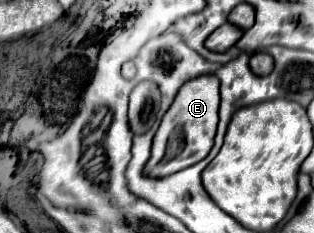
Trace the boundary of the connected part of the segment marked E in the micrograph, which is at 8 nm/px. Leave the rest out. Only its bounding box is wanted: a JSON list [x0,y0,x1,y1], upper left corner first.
[144,74,220,178]

